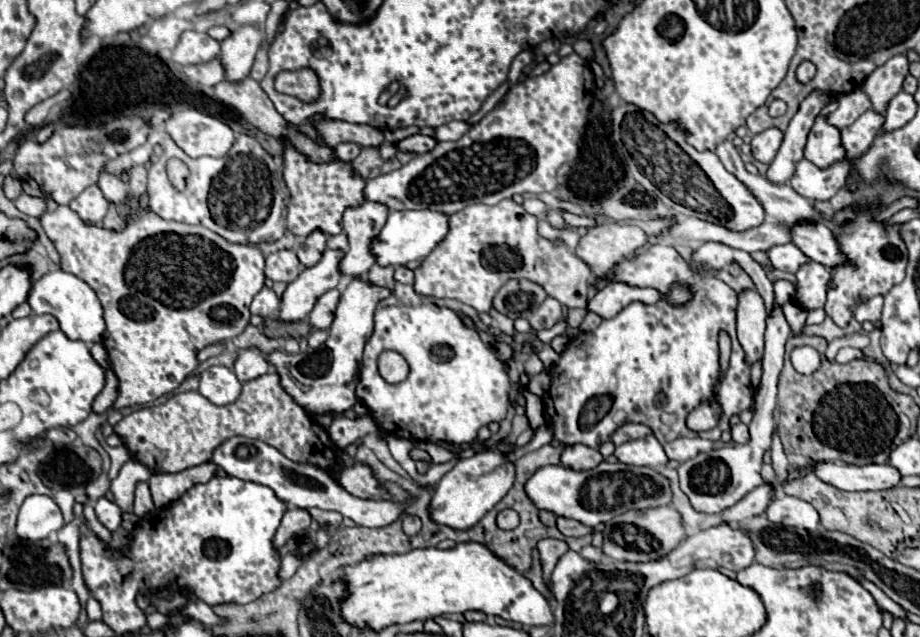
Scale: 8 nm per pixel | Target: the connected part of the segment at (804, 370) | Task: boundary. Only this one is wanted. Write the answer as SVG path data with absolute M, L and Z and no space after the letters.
M809 346L795 348L791 354L791 362L799 374L813 374L821 366L821 354Z

